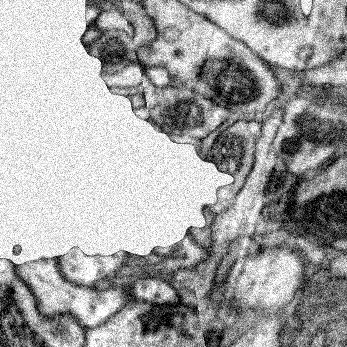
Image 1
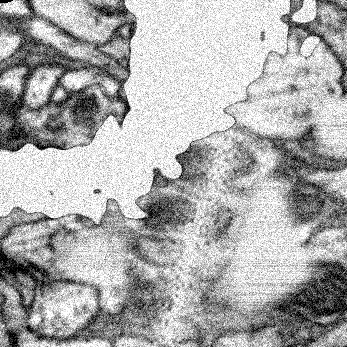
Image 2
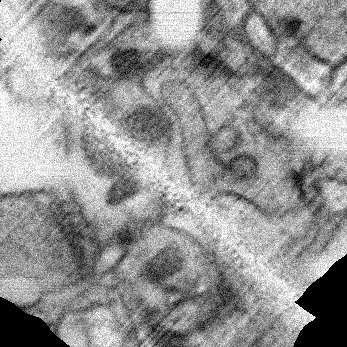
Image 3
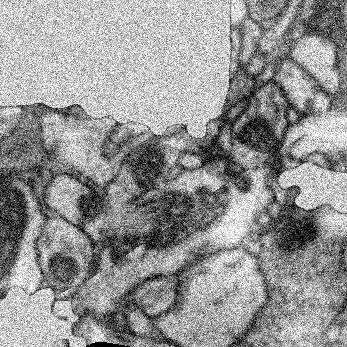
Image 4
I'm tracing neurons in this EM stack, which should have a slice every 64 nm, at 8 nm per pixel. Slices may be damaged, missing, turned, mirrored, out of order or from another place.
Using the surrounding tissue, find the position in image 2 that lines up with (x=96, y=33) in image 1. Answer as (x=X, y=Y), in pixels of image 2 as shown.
(x=71, y=86)

